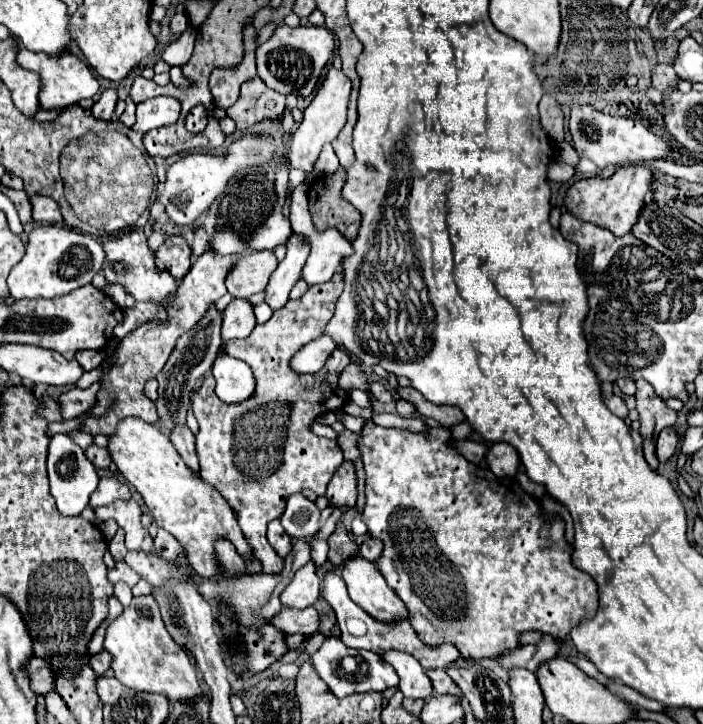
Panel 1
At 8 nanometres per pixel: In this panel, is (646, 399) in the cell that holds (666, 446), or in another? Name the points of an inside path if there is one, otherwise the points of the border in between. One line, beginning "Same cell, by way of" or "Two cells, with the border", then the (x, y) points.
Two cells, with the border (660, 463), (656, 455), (657, 438), (665, 428), (673, 427)

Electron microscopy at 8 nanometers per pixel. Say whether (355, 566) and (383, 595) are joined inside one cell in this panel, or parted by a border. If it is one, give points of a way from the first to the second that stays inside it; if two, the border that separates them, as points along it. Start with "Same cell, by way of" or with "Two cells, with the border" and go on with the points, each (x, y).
Same cell, by way of (366, 585)

